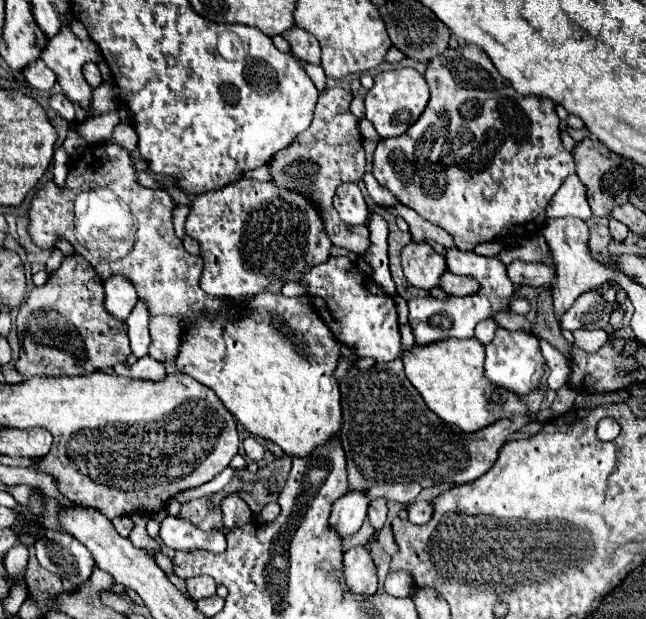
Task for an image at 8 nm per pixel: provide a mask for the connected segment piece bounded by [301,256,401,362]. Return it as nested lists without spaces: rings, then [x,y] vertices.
[[[331,256],[325,264],[307,272],[301,282],[309,288],[309,296],[341,344],[351,346],[359,358],[371,356],[377,362],[389,362],[401,356],[401,334],[397,326],[397,308],[391,296],[383,294],[379,286],[363,276],[349,258]]]

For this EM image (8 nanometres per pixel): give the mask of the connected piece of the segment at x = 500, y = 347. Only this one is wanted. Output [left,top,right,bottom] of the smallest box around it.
[485,328,545,396]

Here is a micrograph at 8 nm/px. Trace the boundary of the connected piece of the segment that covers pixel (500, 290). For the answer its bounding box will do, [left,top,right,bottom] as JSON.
[409,248,513,346]

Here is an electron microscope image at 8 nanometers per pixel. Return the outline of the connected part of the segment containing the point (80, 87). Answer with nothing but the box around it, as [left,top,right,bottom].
[41,26,103,116]

